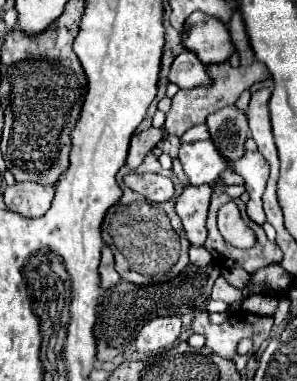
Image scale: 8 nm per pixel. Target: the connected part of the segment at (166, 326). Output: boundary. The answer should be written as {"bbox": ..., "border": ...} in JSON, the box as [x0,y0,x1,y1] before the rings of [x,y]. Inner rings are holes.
{"bbox":[136,316,180,352],"border":[[[164,316],[148,322],[138,338],[136,338],[136,350],[138,352],[156,352],[170,348],[180,336],[180,318],[178,316]]]}

